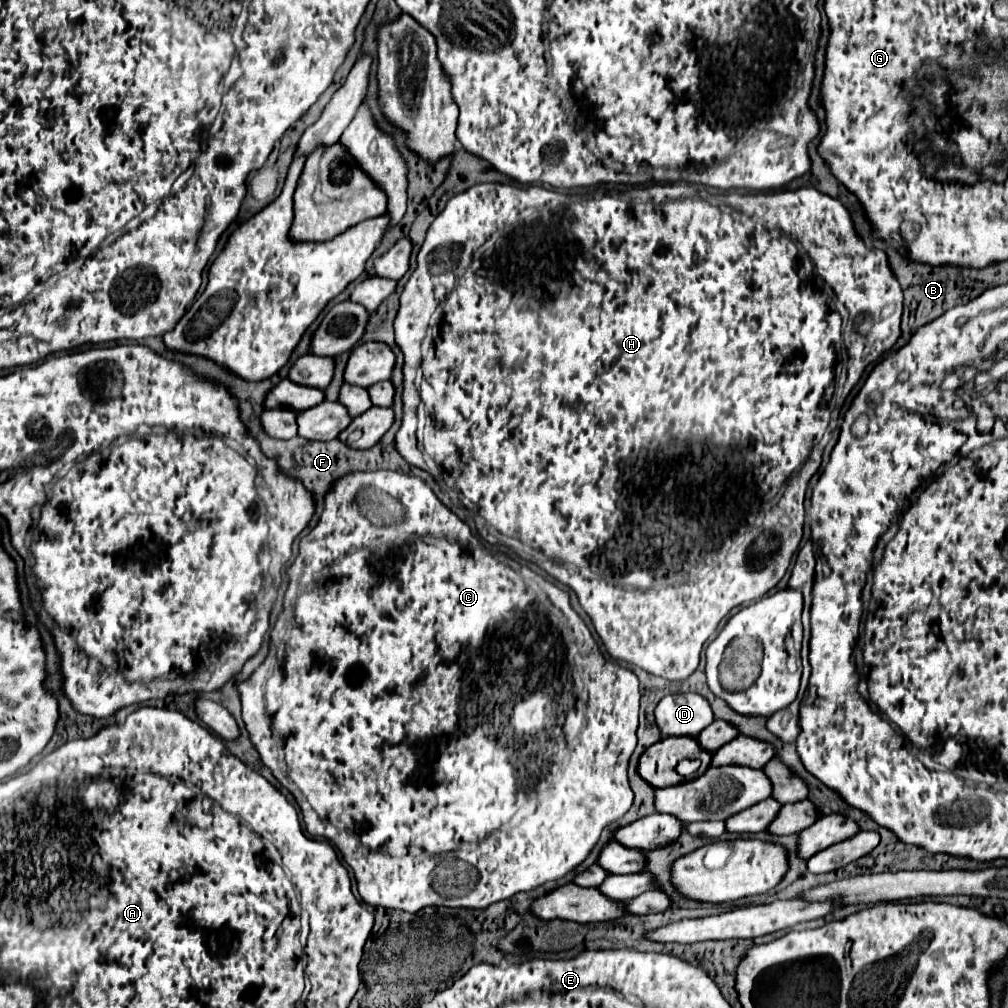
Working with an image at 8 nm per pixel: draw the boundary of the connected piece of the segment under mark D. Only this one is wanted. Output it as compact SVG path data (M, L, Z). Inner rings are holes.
M697 692L665 696L655 708L663 736L699 736L715 720L711 704Z

